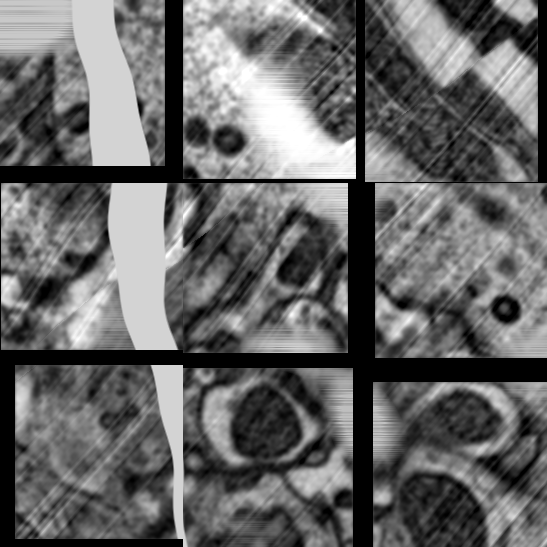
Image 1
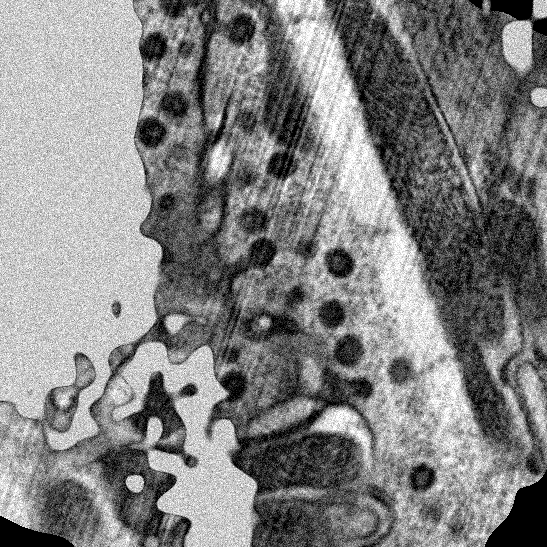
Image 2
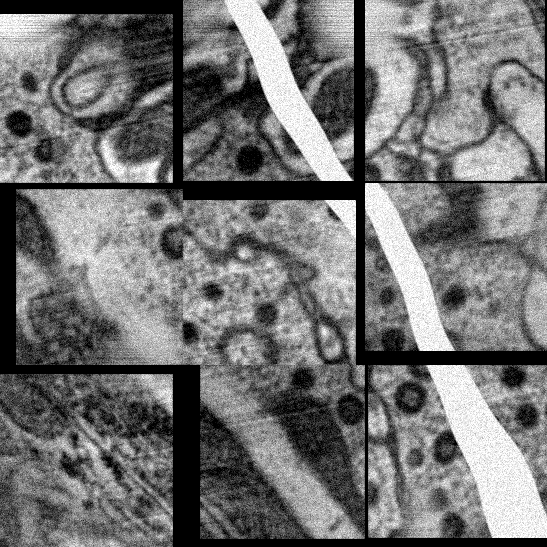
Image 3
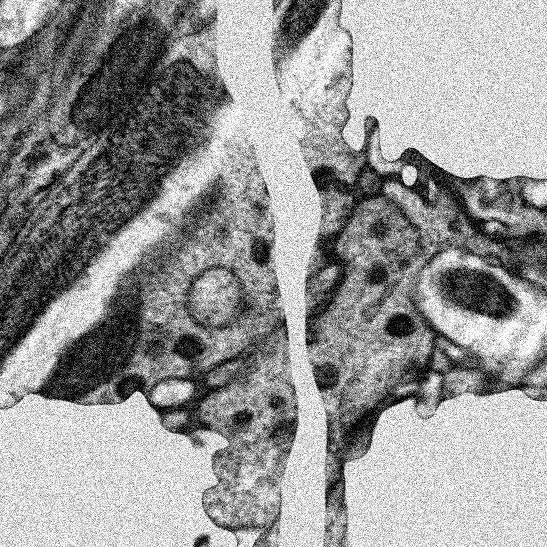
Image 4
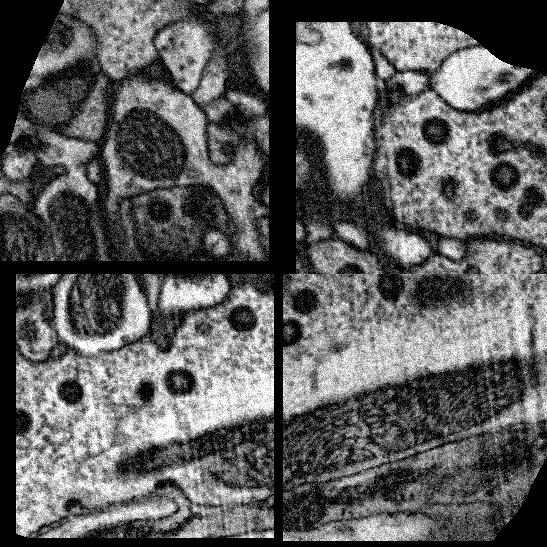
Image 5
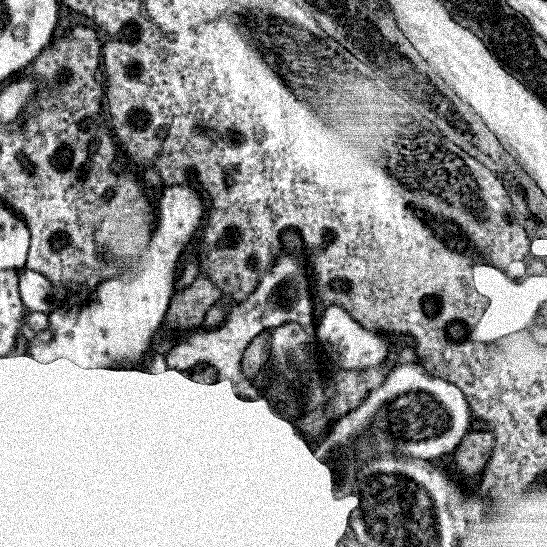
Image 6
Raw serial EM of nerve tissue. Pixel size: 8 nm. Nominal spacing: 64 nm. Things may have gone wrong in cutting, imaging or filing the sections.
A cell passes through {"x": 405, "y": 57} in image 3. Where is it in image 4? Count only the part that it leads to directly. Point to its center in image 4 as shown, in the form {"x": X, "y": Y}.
{"x": 504, "y": 317}

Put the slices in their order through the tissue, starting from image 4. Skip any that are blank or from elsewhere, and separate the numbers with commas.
4, 3, 2, 5, 6, 1

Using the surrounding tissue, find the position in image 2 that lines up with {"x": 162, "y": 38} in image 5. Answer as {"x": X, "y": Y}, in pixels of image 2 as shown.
{"x": 61, "y": 400}

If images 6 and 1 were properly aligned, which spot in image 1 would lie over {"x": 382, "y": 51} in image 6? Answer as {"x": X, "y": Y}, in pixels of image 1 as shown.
{"x": 384, "y": 55}

